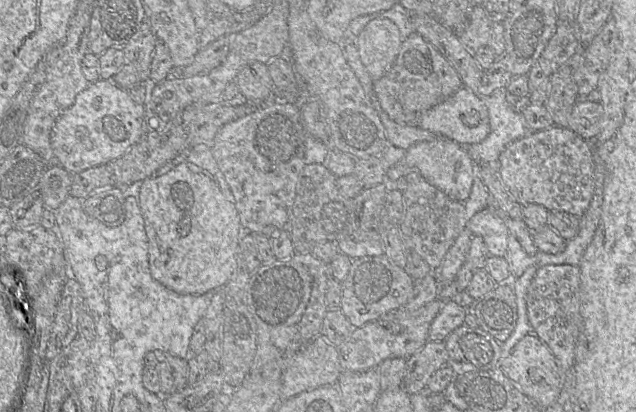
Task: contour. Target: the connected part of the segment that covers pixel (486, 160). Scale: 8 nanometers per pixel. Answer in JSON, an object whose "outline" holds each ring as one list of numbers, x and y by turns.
{"outline":[[500,88,484,98,490,118,490,133,480,143,461,145,474,165,499,172,500,154,515,140,531,133,522,112,514,111,506,100,506,89]]}

